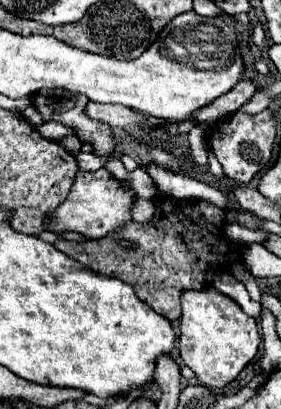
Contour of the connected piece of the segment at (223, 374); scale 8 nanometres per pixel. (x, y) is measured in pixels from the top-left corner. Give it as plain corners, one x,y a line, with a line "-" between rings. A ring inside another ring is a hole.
209,286
205,290
185,290
181,294
181,336
179,350
183,362
207,388
225,388
255,358
259,350
257,322
247,316
235,300

